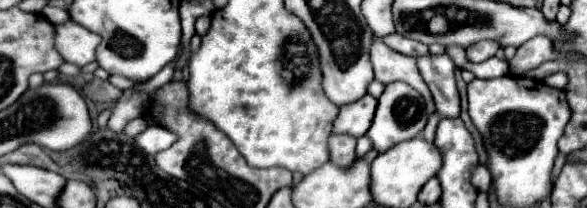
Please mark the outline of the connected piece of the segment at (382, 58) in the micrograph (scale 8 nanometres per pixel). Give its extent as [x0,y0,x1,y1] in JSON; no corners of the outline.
[370,36,436,114]

